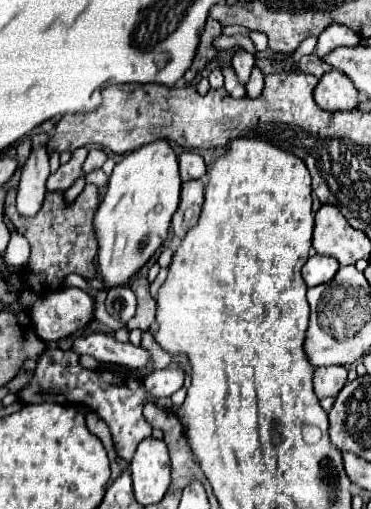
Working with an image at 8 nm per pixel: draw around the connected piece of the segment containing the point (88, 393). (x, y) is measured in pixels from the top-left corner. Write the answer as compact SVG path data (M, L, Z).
M46 349L38 357L38 365L34 369L34 377L30 379L28 385L24 385L16 397L22 403L36 403L36 401L56 401L58 403L68 403L68 405L86 405L86 409L94 411L112 431L112 439L116 445L116 453L124 459L130 461L136 445L146 439L152 433L152 427L146 423L142 415L142 407L146 401L154 401L160 409L170 409L170 399L160 399L150 395L150 391L144 389L144 383L140 377L134 373L118 373L118 371L88 371L80 365L78 353L74 351L60 351L60 349Z

